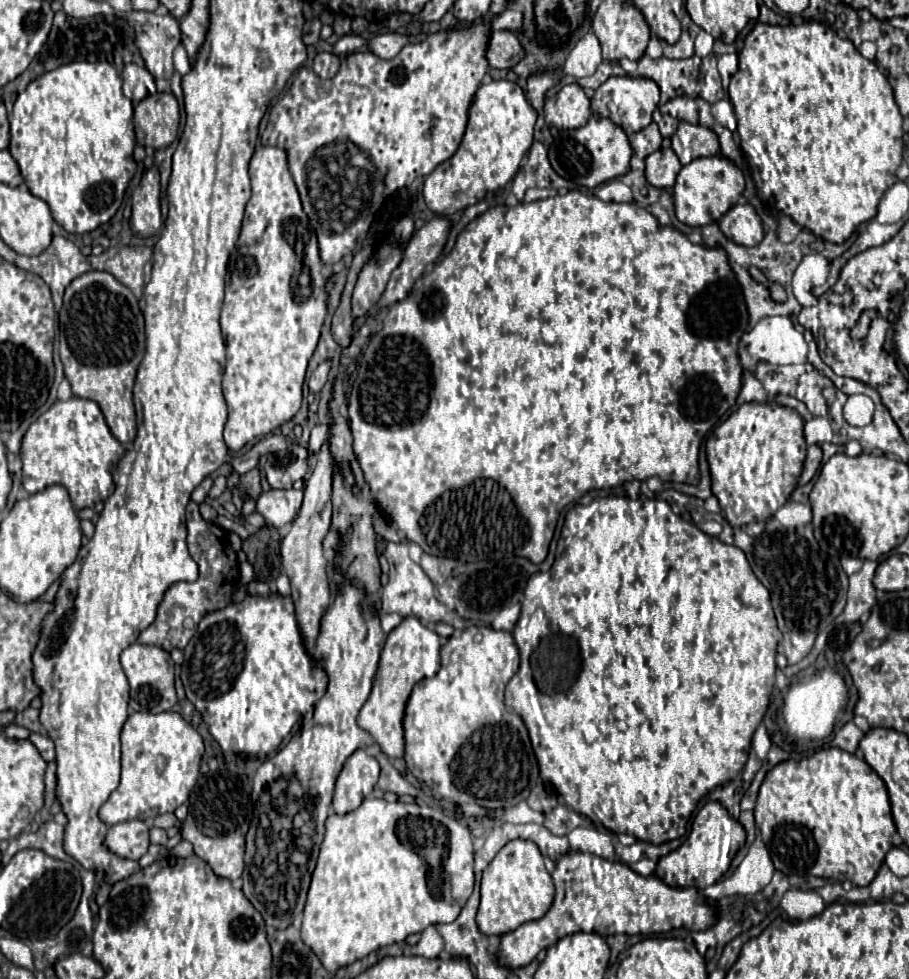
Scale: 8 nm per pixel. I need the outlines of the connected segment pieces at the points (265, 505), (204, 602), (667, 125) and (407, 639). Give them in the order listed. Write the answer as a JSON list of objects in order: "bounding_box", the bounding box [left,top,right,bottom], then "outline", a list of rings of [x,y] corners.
[{"bounding_box":[256,490,302,528],"outline":[[[268,490],[262,494],[256,502],[258,512],[276,528],[282,528],[284,524],[292,524],[298,518],[300,506],[302,506],[302,490]]]},{"bounding_box":[140,502,238,650],"outline":[[[188,502],[186,508],[186,526],[188,526],[188,550],[194,562],[200,566],[200,576],[196,582],[176,582],[172,584],[160,606],[156,620],[140,634],[142,644],[154,644],[164,650],[184,648],[188,640],[194,636],[198,622],[206,612],[214,612],[230,604],[230,594],[238,586],[238,560],[230,542],[226,542],[226,532],[216,524],[206,524],[198,512],[196,502]]]},{"bounding_box":[658,116,678,138],"outline":[[[664,116],[664,118],[662,118],[662,122],[660,122],[658,126],[660,126],[660,134],[662,134],[664,138],[670,138],[670,136],[676,132],[678,120],[674,120],[672,116]]]},{"bounding_box":[358,618,440,760],"outline":[[[404,618],[400,626],[396,626],[382,648],[378,672],[374,678],[372,692],[358,714],[358,726],[372,734],[372,738],[380,744],[382,752],[394,760],[404,756],[404,710],[410,698],[410,692],[416,682],[422,678],[432,678],[440,670],[440,636],[424,626],[418,618]]]}]

